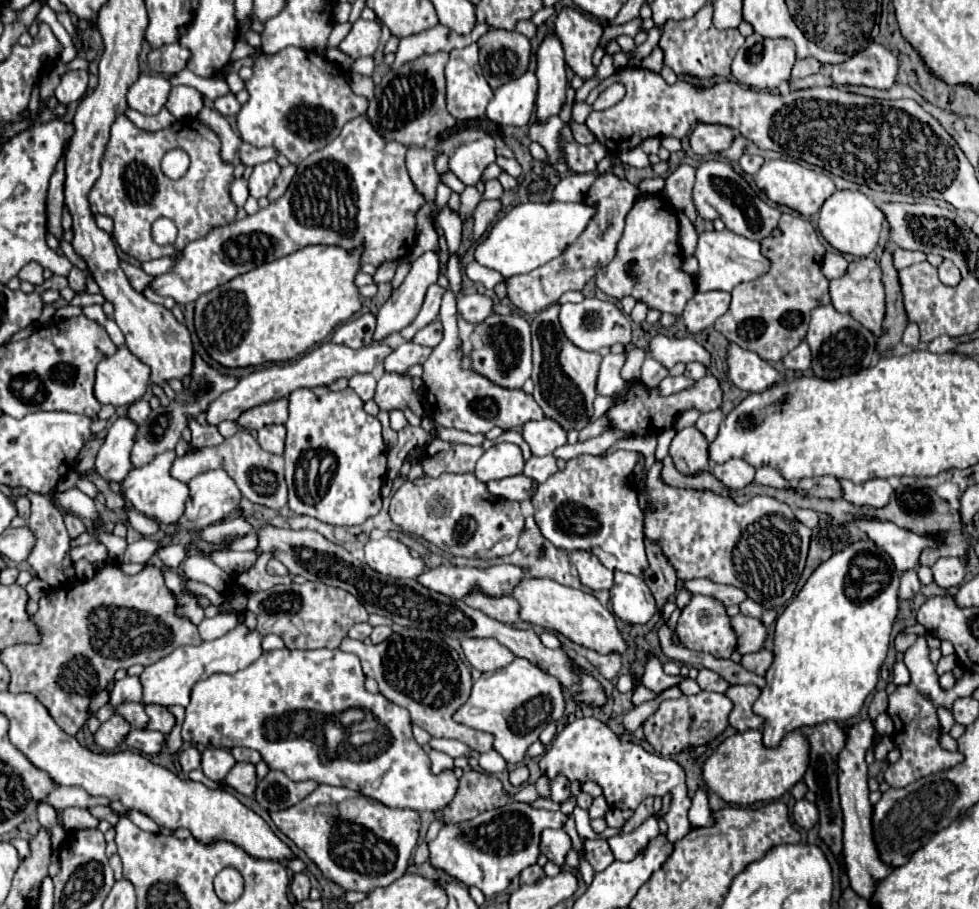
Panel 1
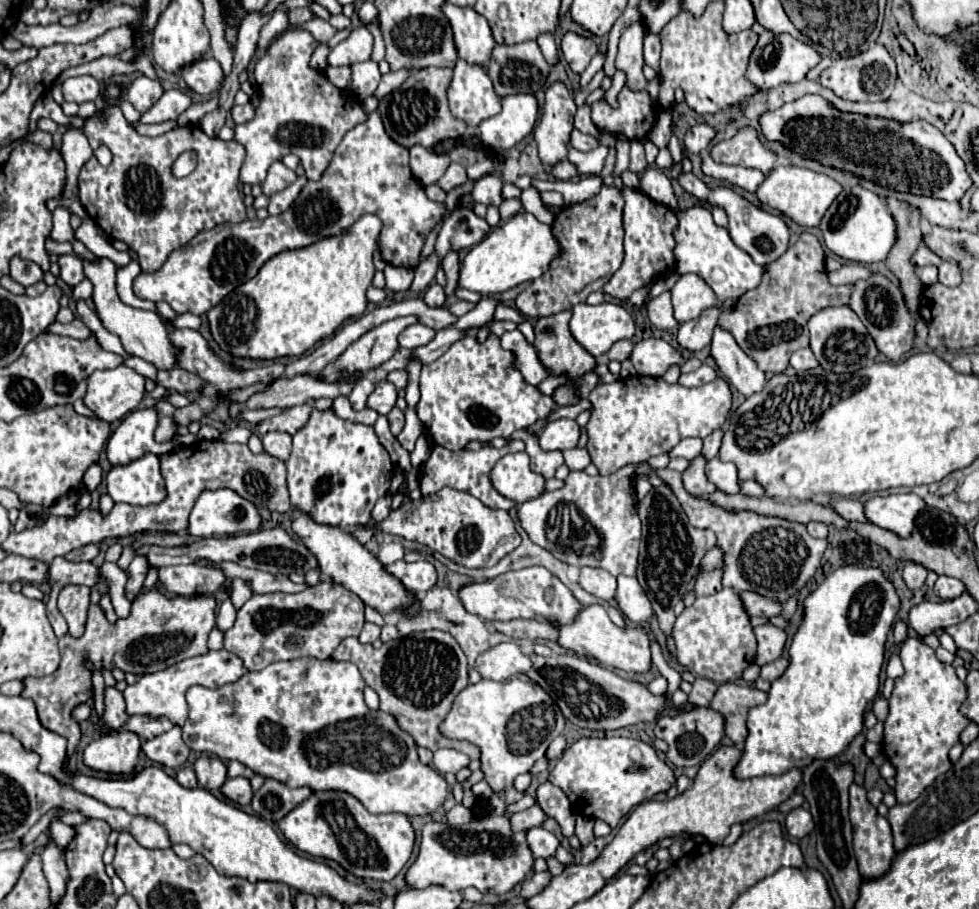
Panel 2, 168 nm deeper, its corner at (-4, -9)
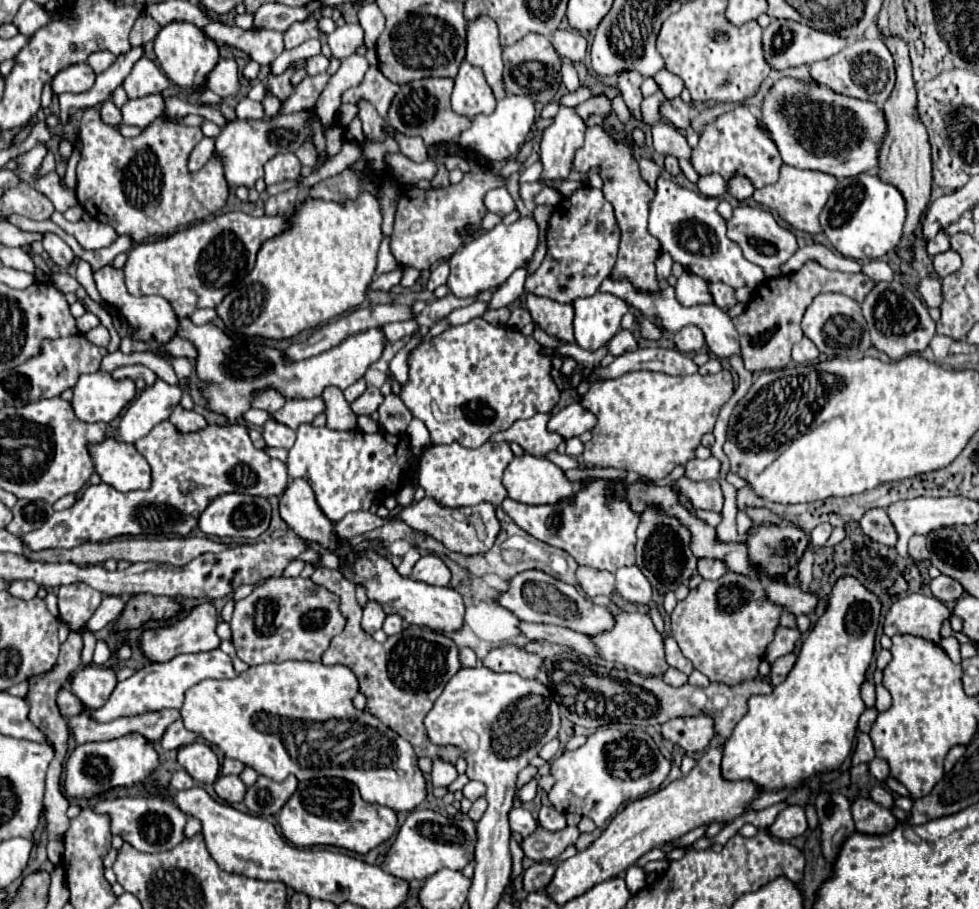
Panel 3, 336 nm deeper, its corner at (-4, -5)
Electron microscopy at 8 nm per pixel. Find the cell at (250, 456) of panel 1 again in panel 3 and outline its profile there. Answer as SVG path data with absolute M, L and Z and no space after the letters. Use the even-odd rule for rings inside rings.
M170 421L158 423L146 437L142 437L134 447L146 457L146 461L152 467L152 487L148 491L130 491L120 493L114 491L114 487L100 483L90 485L84 491L84 497L80 497L70 509L56 511L40 529L34 529L30 533L22 535L22 543L30 547L30 551L42 551L42 549L72 549L80 541L106 541L122 535L168 535L178 533L186 535L190 533L196 523L198 515L206 509L206 503L214 499L214 495L222 493L246 493L256 497L280 497L288 487L288 475L286 475L286 463L280 459L270 459L262 449L256 449L248 437L248 429L244 425L206 425L202 431L194 433L178 433Z

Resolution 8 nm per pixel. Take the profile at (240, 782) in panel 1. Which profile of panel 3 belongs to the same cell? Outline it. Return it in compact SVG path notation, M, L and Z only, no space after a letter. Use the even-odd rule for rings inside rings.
M220 775L214 783L214 791L220 799L228 801L228 803L238 803L244 799L246 795L246 785L242 783L242 779L238 775Z

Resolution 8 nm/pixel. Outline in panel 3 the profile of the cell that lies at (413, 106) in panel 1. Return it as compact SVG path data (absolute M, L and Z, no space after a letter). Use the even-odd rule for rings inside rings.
M426 77L402 85L388 109L388 123L406 137L422 137L426 145L456 141L460 133L470 127L470 119L456 115L450 109L452 87L454 79L448 77Z

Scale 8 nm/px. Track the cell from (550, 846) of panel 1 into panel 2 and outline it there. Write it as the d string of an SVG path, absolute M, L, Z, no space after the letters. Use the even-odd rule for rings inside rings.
M530 827L526 831L526 841L528 841L532 855L542 857L542 859L552 857L560 845L556 836L550 831L546 831L544 827Z

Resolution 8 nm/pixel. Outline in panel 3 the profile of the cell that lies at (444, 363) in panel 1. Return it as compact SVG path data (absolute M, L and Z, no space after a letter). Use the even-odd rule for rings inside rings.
M482 317L472 319L466 325L448 327L442 335L418 345L410 353L408 365L410 379L402 387L400 397L410 413L426 423L432 443L448 445L458 441L468 449L476 449L486 443L492 433L510 429L518 419L528 419L536 413L550 413L560 401L558 387L550 379L552 363L540 355L540 345L512 327L494 327Z

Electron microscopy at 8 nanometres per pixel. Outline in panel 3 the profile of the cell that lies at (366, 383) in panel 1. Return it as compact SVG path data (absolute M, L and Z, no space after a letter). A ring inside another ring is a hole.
M360 379L360 381L356 381L354 385L350 385L348 389L344 389L344 397L346 397L346 401L354 401L354 399L358 399L362 393L366 391L366 379Z

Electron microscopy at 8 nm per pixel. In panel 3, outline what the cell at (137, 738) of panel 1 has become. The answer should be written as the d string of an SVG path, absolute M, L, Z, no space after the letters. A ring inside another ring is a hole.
M178 719L178 721L174 721L168 729L166 729L166 733L164 733L164 737L162 737L162 747L166 749L166 751L174 751L174 749L180 749L180 747L184 747L184 745L190 745L190 743L194 743L196 741L196 735L192 733L192 731L186 731L186 727L182 725L182 721Z

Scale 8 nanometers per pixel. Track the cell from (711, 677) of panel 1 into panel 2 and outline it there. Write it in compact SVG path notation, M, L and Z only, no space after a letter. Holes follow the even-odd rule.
M696 677L696 681L692 683L692 691L688 695L688 701L694 703L694 705L700 705L700 707L706 707L710 703L710 699L714 697L718 685L710 679L704 679L704 677Z

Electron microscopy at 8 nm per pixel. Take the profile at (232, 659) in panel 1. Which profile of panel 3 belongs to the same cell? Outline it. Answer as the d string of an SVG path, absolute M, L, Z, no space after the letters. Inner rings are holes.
M220 649L208 651L208 653L194 653L194 655L176 655L168 663L150 663L148 667L136 671L130 679L120 681L116 689L112 691L106 707L92 711L84 709L92 719L98 721L112 721L118 717L130 717L140 715L146 711L162 711L162 709L180 709L182 707L182 695L186 689L196 685L202 679L234 679L236 669L232 665L230 655L222 653Z

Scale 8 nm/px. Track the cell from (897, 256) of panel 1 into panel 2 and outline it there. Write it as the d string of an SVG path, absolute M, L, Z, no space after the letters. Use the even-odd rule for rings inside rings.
M920 245L912 259L914 259L914 263L918 267L924 267L924 265L940 265L942 263L942 259L938 255L934 255L934 251L930 251L930 247L926 247L926 245Z

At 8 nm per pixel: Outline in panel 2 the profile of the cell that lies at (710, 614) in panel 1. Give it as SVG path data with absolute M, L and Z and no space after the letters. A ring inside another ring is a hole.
M728 587L714 595L696 597L696 601L676 617L672 635L676 639L678 663L694 675L712 679L714 683L740 679L744 669L754 661L758 645L754 639L754 627L746 609L742 607L740 595Z

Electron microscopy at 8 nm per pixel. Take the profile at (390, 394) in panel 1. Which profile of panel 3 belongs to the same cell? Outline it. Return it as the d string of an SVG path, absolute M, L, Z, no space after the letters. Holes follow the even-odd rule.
M368 385L364 395L360 395L350 407L352 407L352 411L356 415L370 415L370 413L374 413L382 405L382 399L384 399L384 395L380 393L380 389Z

